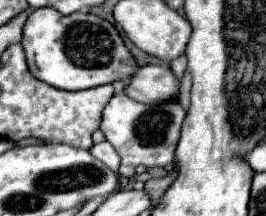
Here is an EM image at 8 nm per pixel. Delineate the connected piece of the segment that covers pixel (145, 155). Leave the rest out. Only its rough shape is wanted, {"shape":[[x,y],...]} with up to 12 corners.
{"shape":[[114,94],[100,130],[122,158],[164,168],[186,112],[178,98],[156,106]]}

